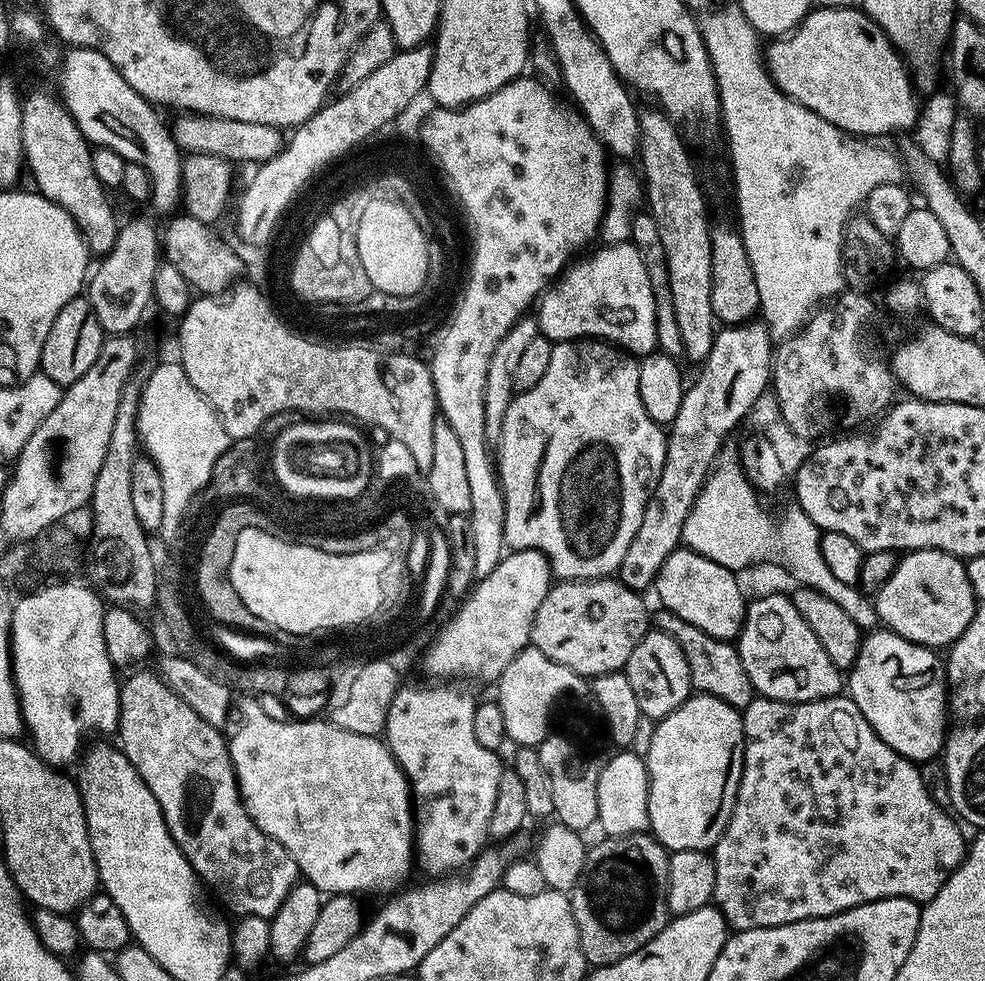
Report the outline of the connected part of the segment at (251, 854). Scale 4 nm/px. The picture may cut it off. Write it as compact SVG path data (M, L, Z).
M133 671L133 676L120 686L119 747L138 770L142 782L150 786L150 794L158 802L168 833L182 850L190 866L200 877L205 889L212 892L233 912L233 917L263 916L271 918L286 902L286 894L298 883L294 858L278 842L274 842L252 820L240 799L240 785L230 762L228 742L221 729L202 722L155 671Z

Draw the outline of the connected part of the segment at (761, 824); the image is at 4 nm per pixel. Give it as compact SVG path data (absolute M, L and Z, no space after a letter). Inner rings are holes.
M841 694L839 696L831 696L825 700L811 700L805 704L787 704L781 700L771 700L765 696L757 695L743 708L742 715L744 718L744 769L742 770L738 794L736 795L736 801L734 802L732 813L728 819L728 825L724 833L720 835L720 840L716 843L715 849L712 852L712 861L714 862L714 894L712 898L714 907L726 918L729 929L735 930L736 932L745 932L746 930L758 930L759 928L786 926L799 920L813 920L814 918L822 918L823 916L833 916L839 912L845 912L851 908L868 904L872 900L885 900L886 898L894 898L895 896L917 902L927 902L936 897L938 890L942 890L945 882L952 877L952 871L964 861L966 855L966 840L964 844L964 836L960 833L961 825L957 823L951 815L948 817L947 814L944 813L947 811L945 811L941 805L936 804L934 798L930 798L926 786L922 786L922 774L920 773L919 767L917 767L913 761L907 760L902 754L890 750L890 746L886 746L886 742L882 742L882 738L878 738L878 734L874 734L870 722L866 722L866 718L862 718L862 710L858 710L858 706L852 699L847 695Z

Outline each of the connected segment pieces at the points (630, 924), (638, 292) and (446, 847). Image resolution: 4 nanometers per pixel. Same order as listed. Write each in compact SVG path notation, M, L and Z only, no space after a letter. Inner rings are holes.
M651 834L600 838L593 848L591 845L585 851L582 874L578 874L578 882L571 890L570 899L574 922L578 926L582 954L589 965L613 964L634 954L668 925L670 919L668 911L669 855L668 849L663 848Z
M631 242L605 243L601 247L597 252L589 251L587 253L589 256L585 260L577 259L571 266L565 267L555 283L541 295L538 301L540 335L553 342L599 338L623 348L625 352L631 352L637 358L643 358L649 352L657 351L658 348L656 299L650 274L646 270L646 262L642 258L640 249Z
M428 682L432 684L408 684L397 688L394 694L394 702L390 702L390 710L386 714L386 726L382 733L382 739L391 750L392 756L398 762L400 769L404 771L404 777L408 780L409 789L414 797L414 860L425 872L428 878L444 878L449 874L459 873L467 869L469 863L479 852L483 852L489 843L488 827L490 826L490 814L494 814L494 798L498 794L498 778L502 778L505 765L500 764L500 756L497 753L486 750L486 746L478 743L478 737L474 734L474 710L478 703L477 697L472 697L467 692L467 687L457 686L452 682Z

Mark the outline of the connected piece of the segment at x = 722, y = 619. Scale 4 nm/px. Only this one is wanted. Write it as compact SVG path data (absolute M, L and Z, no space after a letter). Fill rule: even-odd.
M681 546L662 562L654 593L660 599L659 607L663 611L678 614L682 622L690 622L690 626L698 626L698 630L706 630L706 634L714 638L732 642L740 635L749 606L736 576L733 569L718 566L718 562L710 562L710 558Z

